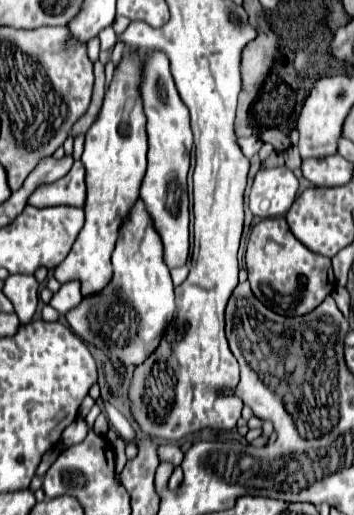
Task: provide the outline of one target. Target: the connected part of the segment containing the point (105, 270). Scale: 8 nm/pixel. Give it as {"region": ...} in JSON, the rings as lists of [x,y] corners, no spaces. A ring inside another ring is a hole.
{"region":[[[127,51],[105,93],[101,115],[85,135],[85,151],[81,157],[87,169],[87,199],[83,207],[85,225],[67,259],[53,269],[53,277],[59,283],[79,281],[83,297],[97,295],[111,281],[111,253],[123,221],[139,199],[139,187],[147,171],[147,133],[143,105],[139,103],[139,87],[135,87],[135,83],[139,83],[137,75],[135,59],[131,59],[131,51]]]}

